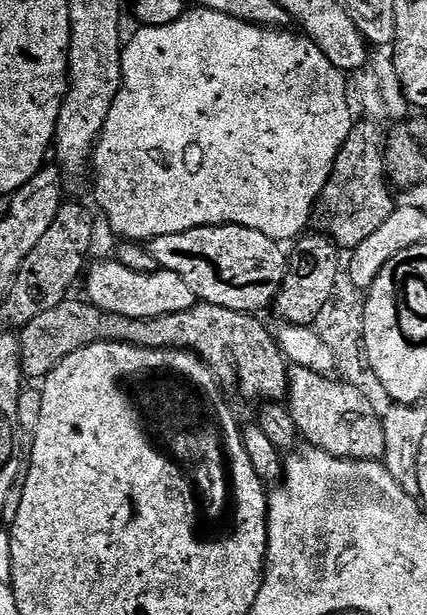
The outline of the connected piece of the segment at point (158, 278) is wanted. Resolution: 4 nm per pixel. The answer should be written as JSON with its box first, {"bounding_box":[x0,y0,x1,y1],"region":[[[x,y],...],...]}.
{"bounding_box":[85,264,196,318],"region":[[[98,264],[89,269],[86,280],[85,299],[100,310],[120,314],[124,318],[160,318],[170,314],[180,314],[184,310],[192,310],[196,297],[192,294],[192,286],[180,278],[180,274],[156,271],[142,274],[126,269],[123,264]]]}

